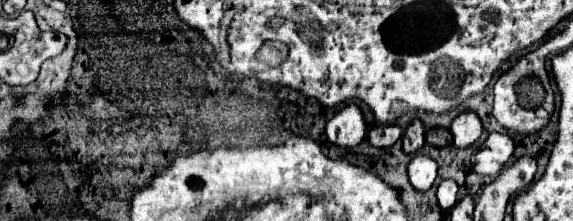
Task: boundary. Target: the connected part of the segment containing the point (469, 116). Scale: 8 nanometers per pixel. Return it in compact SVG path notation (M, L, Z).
M465 111L457 119L453 119L451 133L453 133L453 145L457 149L471 147L481 137L481 121L475 113Z

